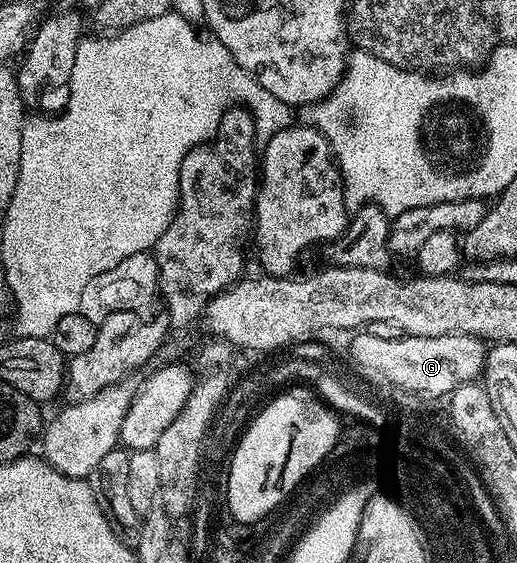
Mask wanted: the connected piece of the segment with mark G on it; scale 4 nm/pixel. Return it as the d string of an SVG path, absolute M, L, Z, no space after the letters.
M361 335L355 346L355 355L360 365L373 368L373 373L382 373L383 379L397 381L397 385L406 385L409 389L415 389L430 398L448 398L460 385L477 381L485 372L486 354L486 342L480 337L467 335L438 337L402 335L395 339L375 339Z

